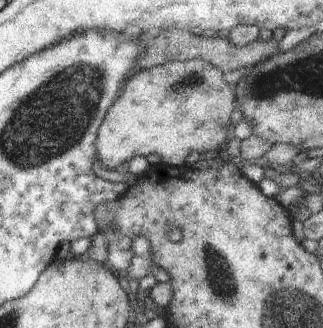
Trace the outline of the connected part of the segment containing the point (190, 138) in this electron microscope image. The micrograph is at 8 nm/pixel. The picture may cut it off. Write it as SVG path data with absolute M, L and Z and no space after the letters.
M200 59L172 61L149 69L133 72L123 84L118 98L108 108L96 134L95 158L105 168L114 168L134 156L160 156L161 164L182 166L191 152L199 154L220 153L230 140L231 114L237 106L234 88L228 84L218 66Z

